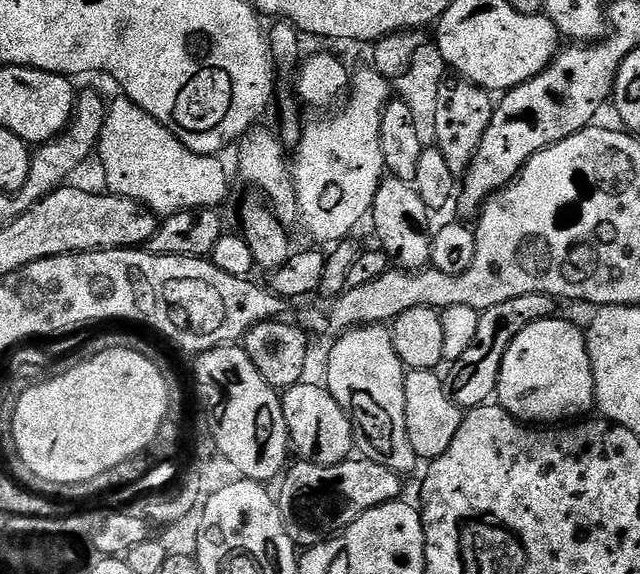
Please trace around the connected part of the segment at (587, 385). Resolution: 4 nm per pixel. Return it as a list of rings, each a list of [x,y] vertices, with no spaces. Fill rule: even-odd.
[[[560,319],[536,320],[530,326],[526,326],[516,335],[514,342],[510,342],[502,358],[502,370],[498,378],[495,399],[515,420],[531,422],[536,426],[556,426],[561,422],[572,422],[577,418],[587,417],[591,413],[588,411],[591,408],[593,411],[597,403],[598,386],[594,382],[585,329],[571,324],[568,320]]]

